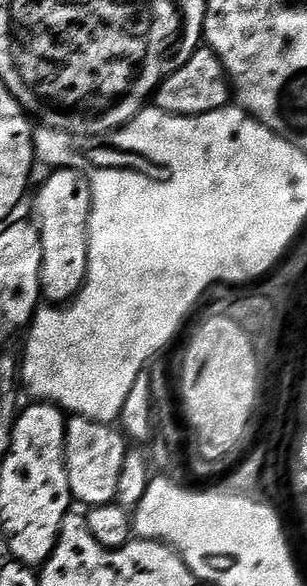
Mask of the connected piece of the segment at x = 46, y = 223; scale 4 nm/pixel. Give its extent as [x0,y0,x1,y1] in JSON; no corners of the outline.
[33,169,90,303]

